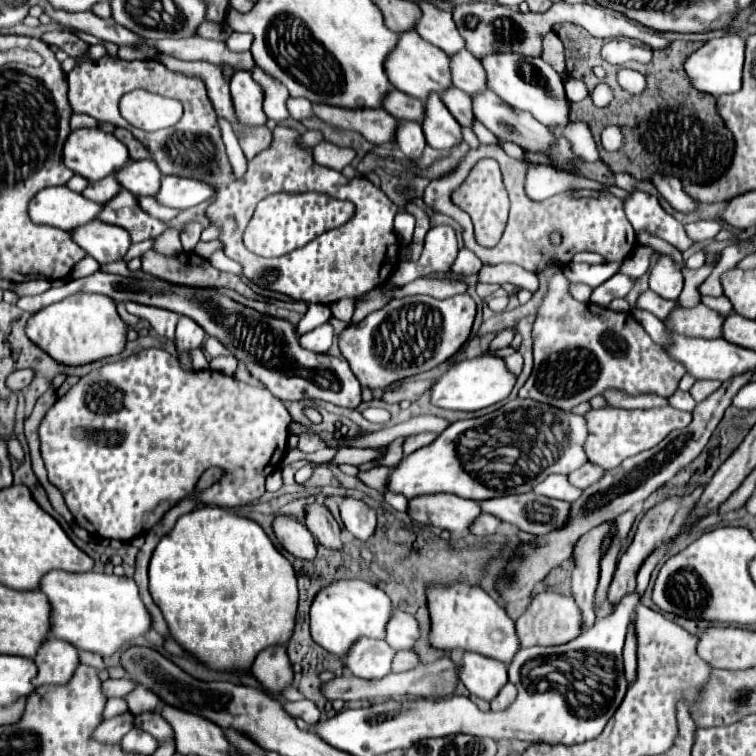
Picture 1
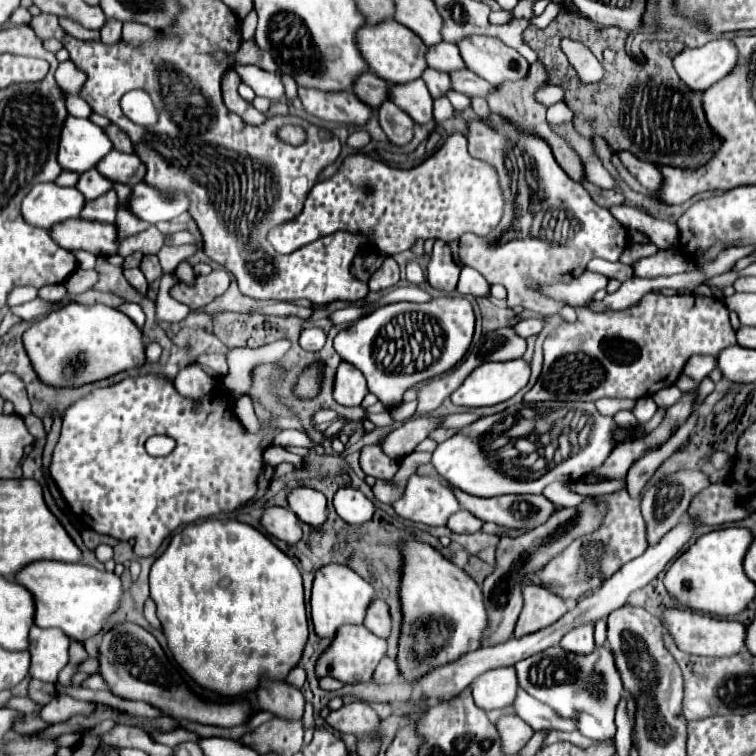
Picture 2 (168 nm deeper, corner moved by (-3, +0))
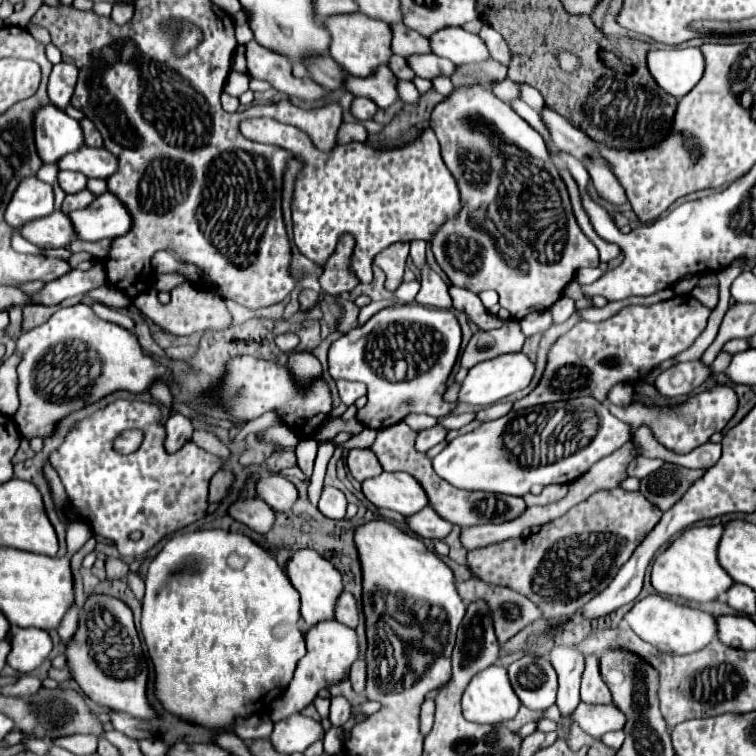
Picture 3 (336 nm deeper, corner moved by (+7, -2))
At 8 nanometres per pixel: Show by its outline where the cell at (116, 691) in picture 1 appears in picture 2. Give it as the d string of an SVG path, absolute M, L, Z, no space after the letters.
M95 673L95 675L91 675L85 683L83 683L87 689L93 689L93 691L97 691L97 689L103 689L103 691L109 691L109 685L105 683L105 679L103 679L103 675L101 673Z

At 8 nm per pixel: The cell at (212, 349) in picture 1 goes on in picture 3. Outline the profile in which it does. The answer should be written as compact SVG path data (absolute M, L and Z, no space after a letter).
M385 299L385 301L377 301L377 303L369 303L369 305L363 307L361 313L359 313L359 325L367 323L377 311L381 311L381 309L385 309L385 307L393 307L393 305L397 305L397 303L395 303L395 301L389 301L389 299Z

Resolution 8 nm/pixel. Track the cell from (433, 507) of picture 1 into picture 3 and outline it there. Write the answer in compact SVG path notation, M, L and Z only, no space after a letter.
M387 473L363 481L363 495L379 509L391 509L405 517L427 507L427 495L409 473Z

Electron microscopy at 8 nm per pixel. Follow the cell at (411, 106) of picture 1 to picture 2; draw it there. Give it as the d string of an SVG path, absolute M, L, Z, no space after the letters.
M367 73L367 77L359 77L359 85L355 85L353 91L363 103L371 105L373 109L379 109L385 101L391 99L389 87L391 85L385 79L377 77L375 73Z

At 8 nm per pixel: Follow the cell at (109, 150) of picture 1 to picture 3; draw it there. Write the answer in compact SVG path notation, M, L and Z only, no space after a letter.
M51 103L33 113L33 135L37 155L41 155L43 163L57 163L57 159L83 145L79 121Z

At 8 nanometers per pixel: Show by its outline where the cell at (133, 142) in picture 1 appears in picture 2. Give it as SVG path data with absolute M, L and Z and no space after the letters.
M111 123L105 131L107 131L107 135L111 137L111 141L113 141L113 145L115 145L117 151L121 151L121 153L135 153L135 147L133 147L131 139L129 139L127 133L121 131L117 125Z

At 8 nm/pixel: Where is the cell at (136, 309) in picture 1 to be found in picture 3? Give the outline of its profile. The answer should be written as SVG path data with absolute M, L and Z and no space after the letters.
M93 301L91 303L91 309L93 309L93 313L99 317L99 319L103 319L103 321L111 321L111 323L115 323L115 325L121 325L121 327L125 327L125 329L133 329L133 319L131 317L127 317L127 315L123 315L123 313L119 313L117 309L113 309L113 307L107 307L107 305L101 305L99 301Z

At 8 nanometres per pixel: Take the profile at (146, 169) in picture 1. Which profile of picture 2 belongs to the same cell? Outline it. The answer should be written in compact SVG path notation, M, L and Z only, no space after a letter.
M109 153L103 161L99 161L97 171L103 173L107 179L115 183L125 183L125 185L137 185L145 181L147 167L141 163L137 155L127 155L127 153Z

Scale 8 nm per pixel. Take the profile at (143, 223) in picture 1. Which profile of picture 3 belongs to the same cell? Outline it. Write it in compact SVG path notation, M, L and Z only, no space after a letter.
M89 189L77 191L73 195L65 195L65 199L63 199L63 213L75 211L75 209L85 209L93 199L95 199L95 195Z

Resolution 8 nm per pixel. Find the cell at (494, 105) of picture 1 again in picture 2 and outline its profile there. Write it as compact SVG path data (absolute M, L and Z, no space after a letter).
M469 69L459 71L459 73L451 73L451 81L455 83L455 91L465 93L467 97L487 99L491 93L495 93L493 85L489 85L487 81L483 81L481 77L477 77L475 73L471 73Z

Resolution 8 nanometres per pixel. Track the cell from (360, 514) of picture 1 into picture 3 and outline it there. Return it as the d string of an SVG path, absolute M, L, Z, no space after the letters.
M323 487L321 499L319 499L319 511L329 519L343 519L347 509L345 495L335 487Z

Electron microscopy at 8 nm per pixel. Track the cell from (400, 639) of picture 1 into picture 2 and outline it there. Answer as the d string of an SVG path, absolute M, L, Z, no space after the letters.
M377 597L371 603L371 609L367 611L365 627L381 639L387 639L391 635L391 613L389 613L389 605L383 599Z

